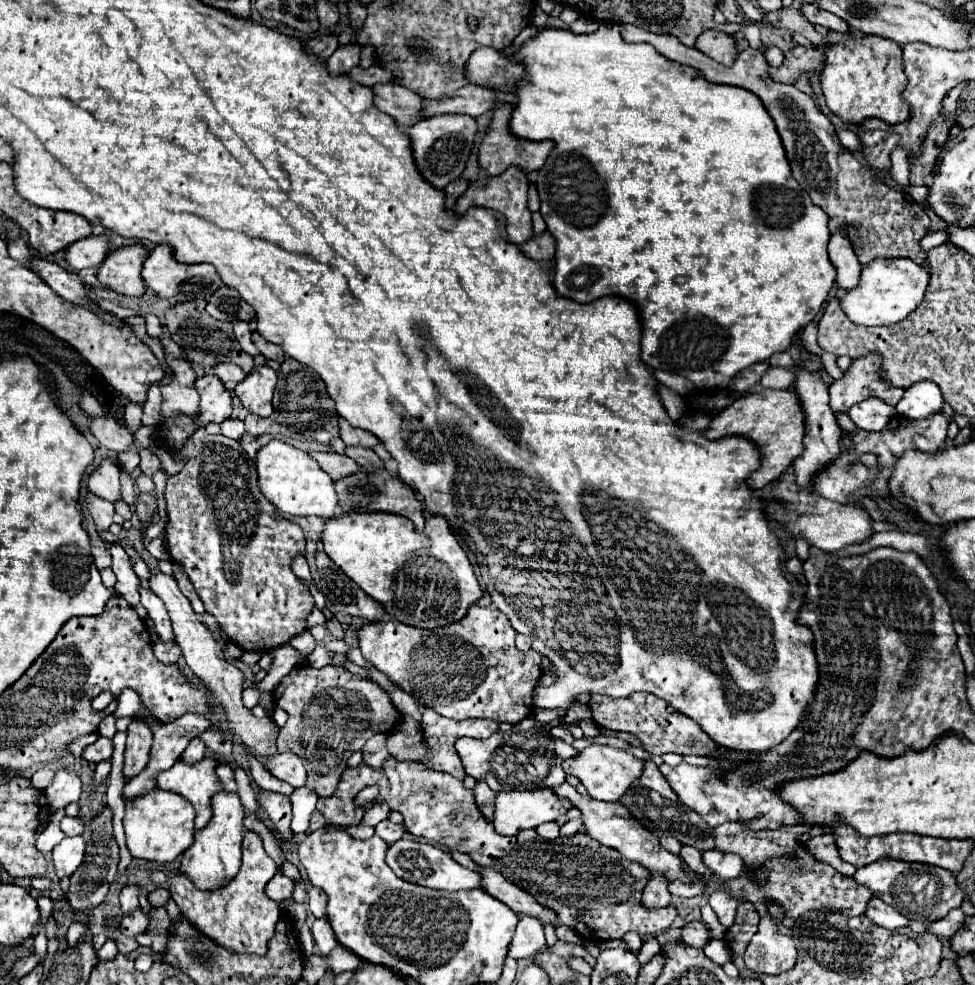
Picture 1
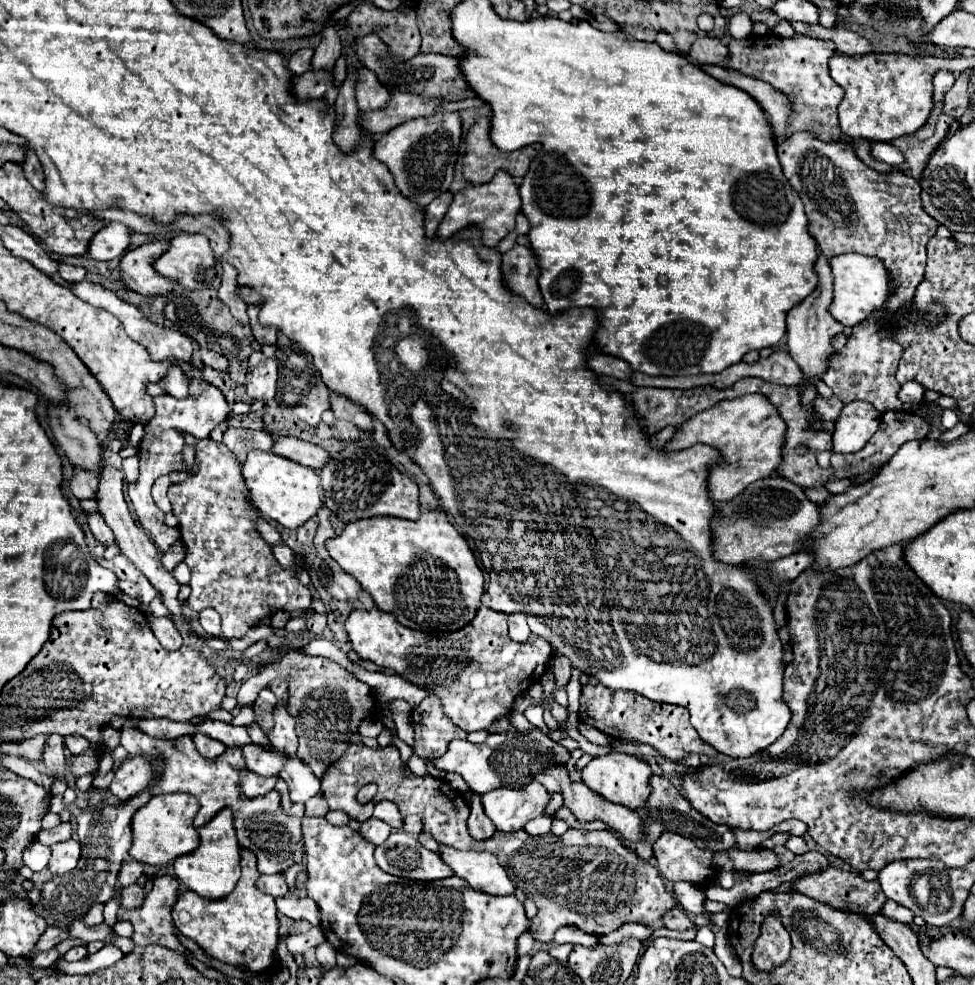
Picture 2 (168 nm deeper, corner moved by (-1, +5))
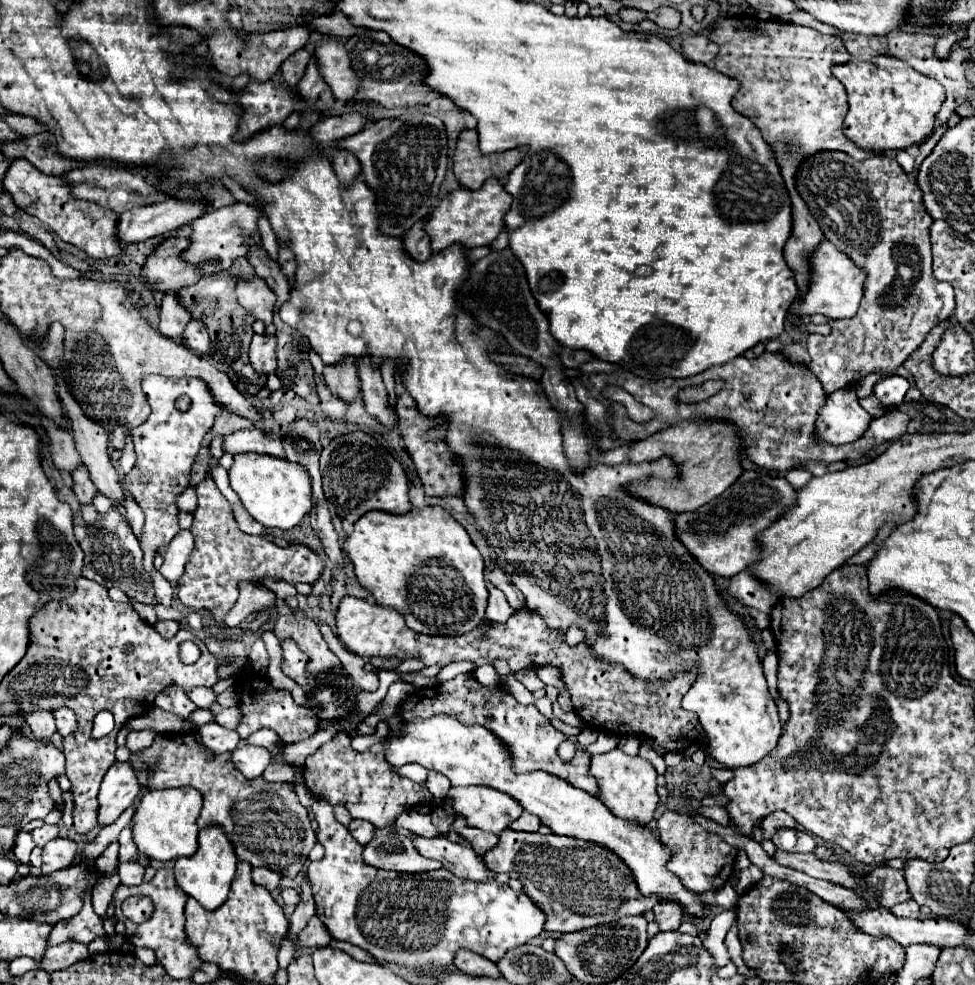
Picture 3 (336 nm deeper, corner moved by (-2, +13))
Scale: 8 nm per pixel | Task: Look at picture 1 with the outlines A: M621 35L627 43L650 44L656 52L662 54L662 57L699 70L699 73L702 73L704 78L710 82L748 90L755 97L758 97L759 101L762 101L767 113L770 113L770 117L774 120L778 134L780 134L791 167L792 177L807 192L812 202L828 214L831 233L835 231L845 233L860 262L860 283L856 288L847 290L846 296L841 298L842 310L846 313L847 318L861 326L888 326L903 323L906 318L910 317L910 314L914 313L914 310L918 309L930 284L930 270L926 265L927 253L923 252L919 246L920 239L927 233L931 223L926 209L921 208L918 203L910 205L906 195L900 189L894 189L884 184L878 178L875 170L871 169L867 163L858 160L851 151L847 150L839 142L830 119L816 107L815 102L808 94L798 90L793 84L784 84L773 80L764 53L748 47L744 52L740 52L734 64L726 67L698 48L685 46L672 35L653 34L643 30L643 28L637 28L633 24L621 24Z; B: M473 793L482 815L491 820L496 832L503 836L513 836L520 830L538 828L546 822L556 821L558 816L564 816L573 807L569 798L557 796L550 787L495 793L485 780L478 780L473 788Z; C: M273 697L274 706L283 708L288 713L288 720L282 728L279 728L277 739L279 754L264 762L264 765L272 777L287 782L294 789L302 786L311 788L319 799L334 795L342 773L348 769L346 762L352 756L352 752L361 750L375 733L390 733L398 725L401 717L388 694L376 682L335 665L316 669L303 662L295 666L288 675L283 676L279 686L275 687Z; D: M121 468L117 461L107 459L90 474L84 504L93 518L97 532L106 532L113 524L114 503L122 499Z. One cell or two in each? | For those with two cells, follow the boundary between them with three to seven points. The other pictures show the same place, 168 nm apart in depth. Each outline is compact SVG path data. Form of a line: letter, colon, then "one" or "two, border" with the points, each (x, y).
A: two, border (925, 264), (918, 263), (909, 257), (876, 257), (867, 265), (861, 266)
B: two, border (497, 793), (494, 807), (491, 821)
C: two, border (279, 753), (290, 750), (300, 759), (306, 770), (305, 785)
D: two, border (88, 491), (101, 497), (113, 503)

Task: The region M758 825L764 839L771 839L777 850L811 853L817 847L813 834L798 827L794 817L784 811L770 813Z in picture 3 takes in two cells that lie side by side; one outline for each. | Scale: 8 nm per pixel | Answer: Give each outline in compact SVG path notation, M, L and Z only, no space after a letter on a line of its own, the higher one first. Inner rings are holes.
M776 811L776 813L770 813L768 817L762 819L759 822L759 828L764 839L770 840L776 831L781 828L797 828L797 822L789 813L784 811Z
M801 827L781 828L771 838L776 849L791 853L811 853L817 847L813 834Z

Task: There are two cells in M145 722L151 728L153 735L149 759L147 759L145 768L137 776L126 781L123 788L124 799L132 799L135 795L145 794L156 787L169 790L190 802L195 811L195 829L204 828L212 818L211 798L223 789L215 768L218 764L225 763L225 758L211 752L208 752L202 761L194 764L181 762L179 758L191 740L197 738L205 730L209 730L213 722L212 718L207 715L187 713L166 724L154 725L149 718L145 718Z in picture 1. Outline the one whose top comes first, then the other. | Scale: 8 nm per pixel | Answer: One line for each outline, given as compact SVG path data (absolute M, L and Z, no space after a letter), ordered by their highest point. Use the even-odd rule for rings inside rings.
M187 713L183 714L181 718L176 718L176 720L166 724L154 725L149 718L145 718L145 722L151 728L153 735L149 759L147 759L145 768L137 776L126 781L126 785L123 788L124 799L132 799L135 795L145 794L148 790L156 788L158 772L169 770L169 768L174 766L175 762L179 760L182 751L188 746L188 743L197 738L201 733L204 733L205 730L209 730L213 720L207 715Z
M208 752L202 761L188 764L178 760L169 770L158 772L156 776L157 787L160 787L161 790L169 790L169 792L183 796L194 807L195 829L204 828L212 818L211 798L223 789L215 768L218 764L225 762L225 758L222 758L222 755Z

